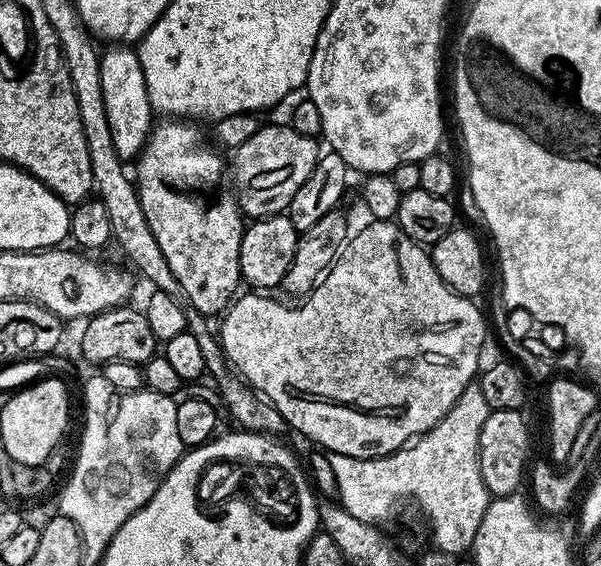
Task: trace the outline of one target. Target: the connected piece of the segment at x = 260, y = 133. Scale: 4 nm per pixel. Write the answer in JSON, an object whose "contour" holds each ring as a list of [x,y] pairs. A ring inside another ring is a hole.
{"contour":[[[265,123],[240,148],[235,149],[233,156],[236,157],[230,160],[230,176],[234,181],[241,213],[248,218],[283,213],[294,194],[298,194],[298,186],[302,186],[302,182],[306,182],[306,178],[310,178],[314,170],[316,159],[322,151],[321,145],[316,143],[313,137],[298,134],[287,123]]]}

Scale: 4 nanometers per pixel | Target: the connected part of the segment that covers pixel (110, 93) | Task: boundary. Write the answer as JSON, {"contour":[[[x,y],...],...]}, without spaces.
{"contour":[[[108,46],[100,52],[102,70],[102,98],[106,101],[106,122],[110,122],[110,135],[114,137],[114,150],[121,160],[132,162],[139,157],[154,127],[154,109],[148,91],[146,78],[142,74],[140,53],[132,46]]]}

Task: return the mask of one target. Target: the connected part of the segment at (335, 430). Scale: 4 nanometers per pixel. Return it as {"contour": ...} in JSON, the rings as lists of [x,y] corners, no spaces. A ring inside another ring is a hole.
{"contour":[[[372,220],[371,222],[368,222],[368,225],[366,225],[357,236],[355,233],[355,235],[349,239],[348,243],[344,245],[343,252],[336,257],[336,262],[332,265],[331,275],[331,278],[322,281],[317,288],[312,289],[312,291],[308,293],[305,300],[301,303],[303,305],[300,308],[292,308],[270,297],[273,295],[261,294],[256,290],[249,291],[247,293],[249,296],[243,296],[243,294],[237,295],[232,303],[228,305],[223,315],[219,317],[218,323],[220,323],[220,330],[218,329],[218,339],[220,346],[224,351],[225,358],[230,362],[231,367],[235,369],[235,371],[239,373],[248,384],[258,386],[259,391],[263,393],[267,401],[277,408],[278,413],[280,413],[285,420],[287,427],[291,429],[292,432],[293,430],[301,432],[306,439],[313,440],[313,442],[316,443],[313,445],[319,446],[327,453],[337,452],[338,454],[346,454],[350,458],[362,458],[363,460],[373,460],[376,456],[389,456],[391,452],[397,452],[399,448],[405,447],[409,442],[423,436],[424,433],[429,432],[429,430],[446,415],[450,410],[450,406],[454,406],[454,402],[458,402],[462,390],[466,390],[466,386],[477,379],[478,369],[481,367],[480,351],[484,348],[484,318],[486,322],[486,316],[485,313],[484,316],[480,313],[480,308],[476,305],[476,302],[473,302],[469,297],[458,295],[454,289],[450,286],[446,286],[446,282],[442,282],[442,278],[438,274],[438,270],[432,261],[429,249],[425,247],[425,245],[418,244],[416,241],[410,239],[410,237],[400,229],[400,225],[395,222],[389,222],[387,220]]]}

